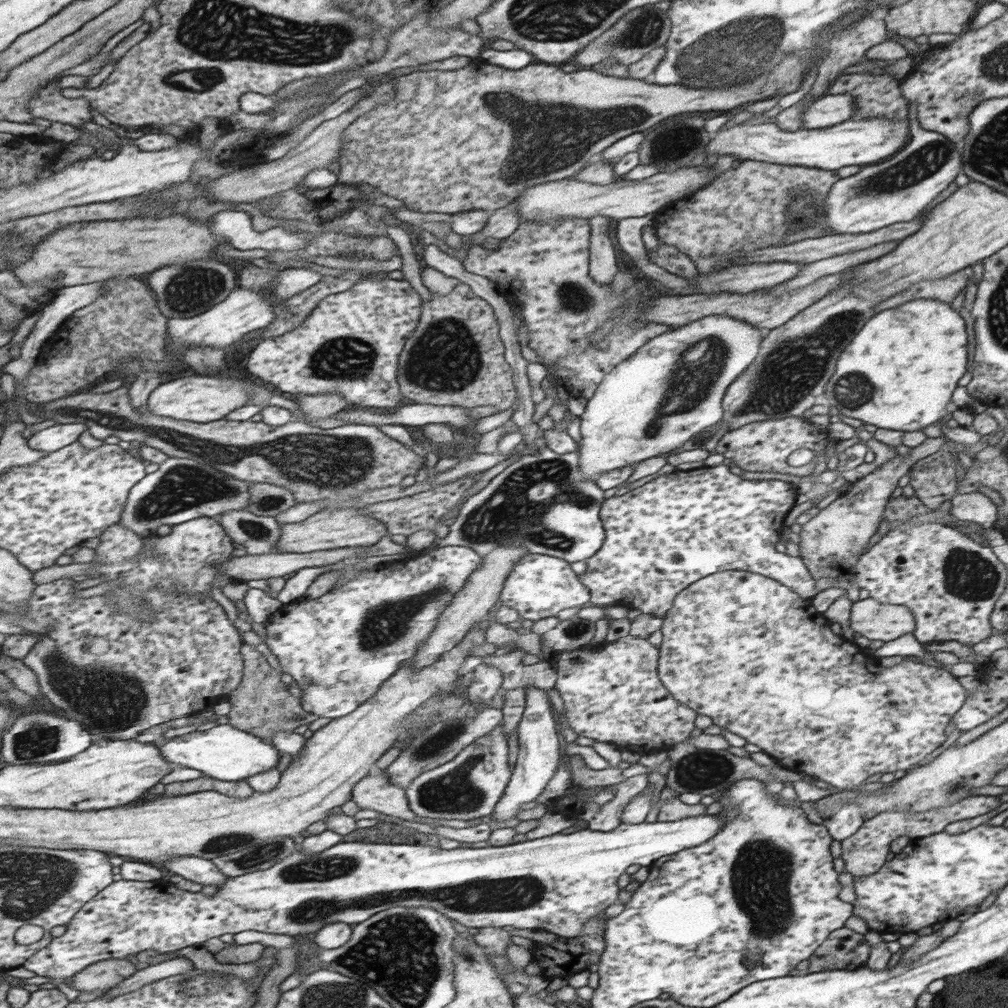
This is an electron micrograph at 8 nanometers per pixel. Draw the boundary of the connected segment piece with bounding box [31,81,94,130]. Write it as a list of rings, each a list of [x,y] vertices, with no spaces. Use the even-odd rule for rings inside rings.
[[[58,81],[49,84],[33,97],[31,112],[34,117],[46,118],[54,124],[64,124],[72,130],[94,118],[91,100],[86,97],[66,98],[58,89]]]

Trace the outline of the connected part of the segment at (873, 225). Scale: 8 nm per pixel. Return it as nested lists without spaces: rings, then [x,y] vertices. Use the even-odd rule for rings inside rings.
[[[912,120],[912,142],[908,146],[894,153],[889,160],[872,165],[864,165],[860,171],[846,178],[835,182],[834,188],[827,197],[827,205],[824,205],[825,219],[823,222],[831,228],[831,234],[864,234],[874,232],[885,226],[896,222],[910,222],[918,218],[926,206],[942,192],[956,175],[963,170],[963,145],[961,142],[954,142],[943,134],[924,130]]]

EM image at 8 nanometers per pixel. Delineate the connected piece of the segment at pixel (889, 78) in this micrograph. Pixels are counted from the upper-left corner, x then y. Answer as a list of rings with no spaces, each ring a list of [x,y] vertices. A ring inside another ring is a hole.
[[[851,74],[841,75],[828,87],[827,94],[851,94],[855,98],[854,119],[893,118],[902,120],[908,116],[909,100],[898,92],[898,80],[893,75]]]

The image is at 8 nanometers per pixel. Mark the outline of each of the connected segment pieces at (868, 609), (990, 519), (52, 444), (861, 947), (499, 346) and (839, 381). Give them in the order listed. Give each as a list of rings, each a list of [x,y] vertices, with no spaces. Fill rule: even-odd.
[[[869,597],[853,602],[850,626],[858,636],[890,642],[903,634],[914,633],[916,621],[905,606],[884,604]]]
[[[980,492],[956,494],[951,498],[951,516],[966,524],[976,522],[983,529],[994,527],[998,517],[998,506]]]
[[[56,424],[48,427],[29,439],[29,445],[46,454],[56,453],[66,446],[78,442],[90,428],[86,424]]]
[[[844,927],[835,930],[830,937],[809,958],[806,972],[824,972],[826,970],[854,970],[869,958],[871,946],[862,934]]]
[[[458,283],[445,295],[428,290],[428,295],[431,297],[422,301],[422,320],[399,358],[398,381],[404,398],[420,405],[458,406],[467,410],[488,402],[500,404],[502,392],[506,392],[514,404],[512,368],[506,366],[504,344],[498,336],[492,308],[474,296],[466,284]]]
[[[914,300],[892,310],[884,310],[864,324],[864,328],[846,346],[844,354],[839,356],[835,374],[826,383],[823,401],[829,407],[836,407],[843,418],[852,417],[864,425],[904,433],[922,431],[948,414],[946,404],[950,404],[952,392],[966,372],[966,364],[968,338],[962,316],[948,304],[936,300]],[[868,384],[872,384],[870,394],[866,394]]]

